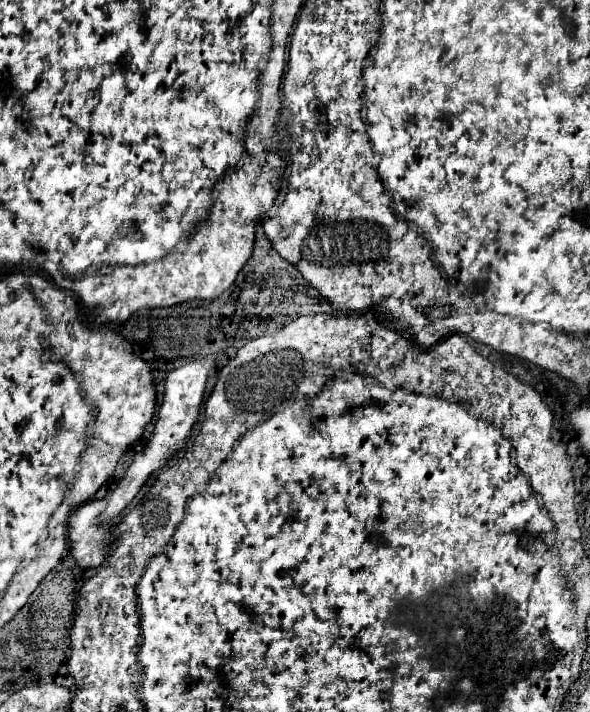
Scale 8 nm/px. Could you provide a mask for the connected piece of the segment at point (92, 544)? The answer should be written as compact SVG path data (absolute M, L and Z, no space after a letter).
M90 501L88 505L78 507L68 523L68 539L70 539L70 555L76 559L80 569L100 567L104 557L108 555L108 543L104 539L106 525L98 523L100 513L106 509L106 501Z

